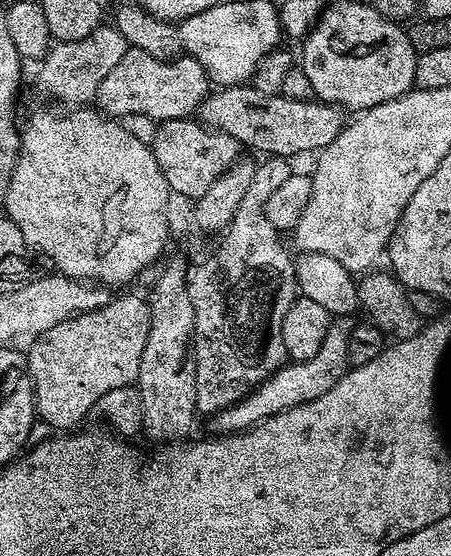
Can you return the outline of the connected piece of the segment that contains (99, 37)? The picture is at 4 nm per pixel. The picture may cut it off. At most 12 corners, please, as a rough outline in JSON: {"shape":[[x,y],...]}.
{"shape":[[112,24],[54,44],[37,81],[85,107],[131,48]]}

